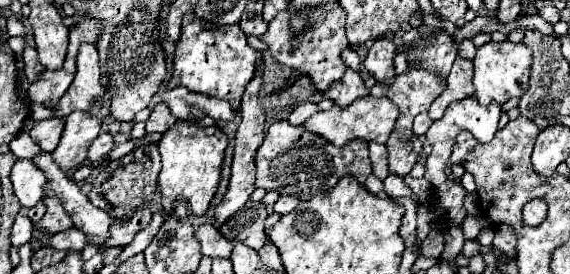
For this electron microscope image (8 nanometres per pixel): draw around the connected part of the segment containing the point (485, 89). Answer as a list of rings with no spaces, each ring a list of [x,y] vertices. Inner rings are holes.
[[[489,41],[481,47],[477,47],[477,55],[473,59],[475,65],[475,95],[481,101],[481,105],[489,105],[491,101],[505,103],[511,97],[521,97],[525,89],[529,87],[529,71],[531,71],[531,53],[525,43],[495,43]]]

